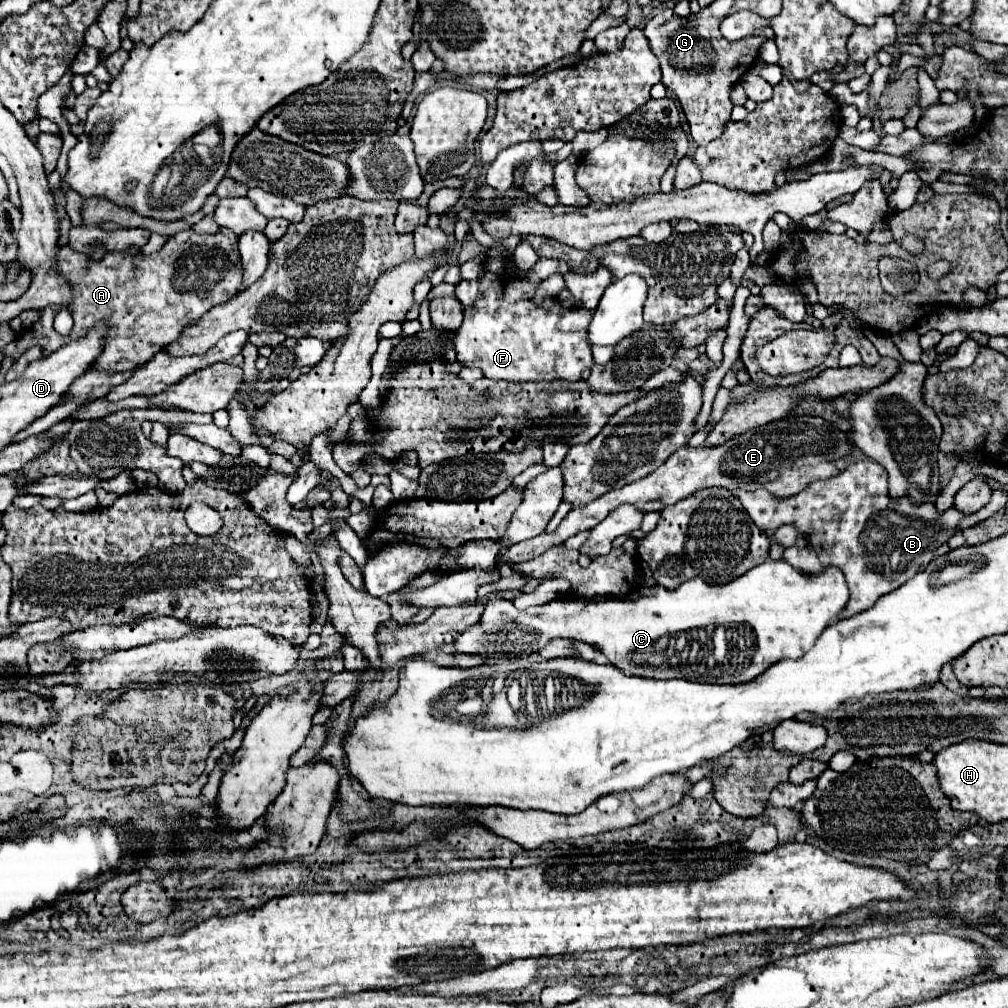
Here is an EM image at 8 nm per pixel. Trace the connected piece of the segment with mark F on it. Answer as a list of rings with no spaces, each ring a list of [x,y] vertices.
[[[539,259],[527,273],[507,261],[499,277],[491,277],[491,281],[479,277],[485,293],[473,307],[465,307],[463,325],[455,337],[457,359],[463,365],[483,369],[489,379],[507,381],[579,381],[581,373],[595,365],[587,343],[587,325],[591,317],[587,309],[565,309],[555,299],[549,299],[541,307],[533,305],[531,297],[539,285],[539,267],[547,267],[547,259]]]

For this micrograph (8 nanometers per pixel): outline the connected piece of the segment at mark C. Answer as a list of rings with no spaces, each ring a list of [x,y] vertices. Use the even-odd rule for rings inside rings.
[[[767,559],[759,567],[747,571],[725,585],[705,585],[703,579],[695,577],[681,583],[675,591],[661,589],[659,585],[647,587],[639,591],[635,599],[607,599],[607,601],[587,601],[587,599],[569,599],[569,601],[551,601],[535,609],[535,615],[523,615],[519,619],[507,619],[505,615],[493,617],[493,621],[479,621],[477,625],[465,629],[461,637],[455,641],[457,653],[469,655],[523,655],[535,653],[545,647],[545,643],[553,637],[571,637],[577,641],[585,641],[597,649],[601,649],[609,663],[619,667],[627,675],[637,677],[683,677],[689,681],[707,681],[707,683],[739,683],[751,681],[773,665],[779,659],[799,659],[807,653],[823,629],[839,619],[843,609],[849,603],[849,587],[845,575],[839,567],[829,565],[819,573],[803,573],[791,567],[785,559],[773,561]],[[723,627],[727,631],[727,651],[719,661],[715,651],[711,651],[711,633]]]

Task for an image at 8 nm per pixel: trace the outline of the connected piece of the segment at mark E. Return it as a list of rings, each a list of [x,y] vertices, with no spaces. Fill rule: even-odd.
[[[793,415],[793,417],[771,421],[765,427],[749,429],[741,435],[735,435],[717,447],[683,445],[663,465],[659,465],[657,471],[649,473],[647,477],[633,481],[629,485],[623,485],[619,489],[613,489],[597,497],[595,501],[569,511],[553,533],[541,533],[537,537],[511,545],[511,549],[503,555],[503,561],[519,563],[519,561],[529,561],[533,557],[539,557],[551,545],[559,545],[571,535],[577,535],[583,529],[595,527],[599,521],[607,517],[607,513],[611,513],[611,509],[615,509],[621,503],[639,505],[639,509],[647,513],[655,509],[661,511],[663,507],[673,505],[679,499],[685,499],[705,487],[725,487],[729,491],[733,489],[755,491],[757,483],[763,485],[763,483],[775,481],[779,477],[779,469],[783,467],[791,467],[791,465],[801,467],[801,465],[819,465],[821,461],[839,461],[847,457],[851,449],[853,449],[853,443],[849,441],[849,435],[845,431],[837,429],[833,423],[825,421],[823,417],[807,417],[807,415]]]

